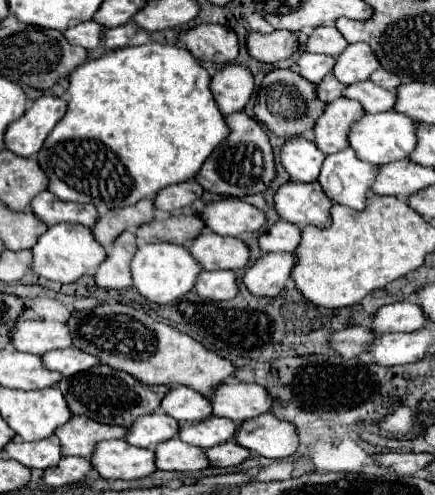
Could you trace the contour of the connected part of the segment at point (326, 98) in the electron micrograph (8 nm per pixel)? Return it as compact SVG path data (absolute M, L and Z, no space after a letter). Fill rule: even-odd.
M330 74L330 76L326 76L326 80L322 80L322 84L318 84L318 98L320 98L324 104L328 104L328 102L340 98L344 88L346 88L346 84L338 82L338 80Z

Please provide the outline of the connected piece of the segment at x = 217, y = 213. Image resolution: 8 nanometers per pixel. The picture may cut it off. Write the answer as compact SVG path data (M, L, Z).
M222 198L218 202L206 204L200 212L206 226L222 236L240 236L244 232L258 232L266 226L266 214L256 206L238 200L238 198Z

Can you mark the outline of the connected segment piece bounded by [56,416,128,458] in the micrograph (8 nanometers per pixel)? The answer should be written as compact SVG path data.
M72 416L70 424L64 424L56 432L62 444L62 456L82 456L82 458L92 458L98 442L112 438L126 438L126 434L128 430L122 426L100 424L96 420L90 420L88 416Z

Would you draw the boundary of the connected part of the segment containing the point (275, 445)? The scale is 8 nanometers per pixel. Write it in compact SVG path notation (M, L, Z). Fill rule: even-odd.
M258 416L258 420L242 422L242 432L238 432L238 444L250 452L266 458L288 458L292 456L300 442L294 422L278 420L276 416Z

